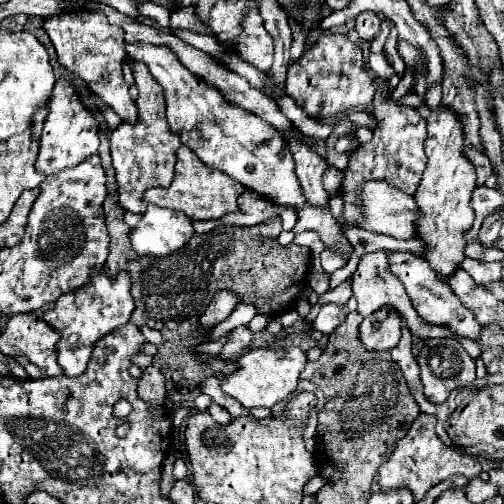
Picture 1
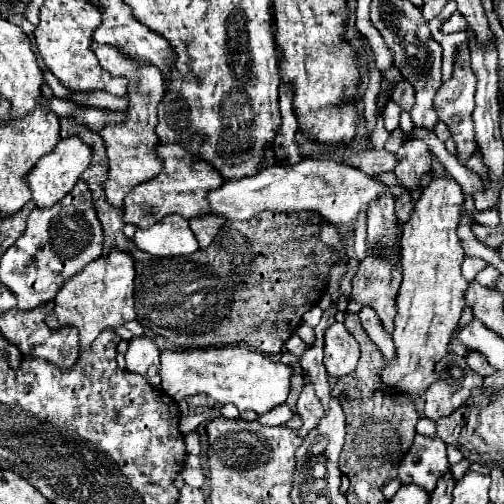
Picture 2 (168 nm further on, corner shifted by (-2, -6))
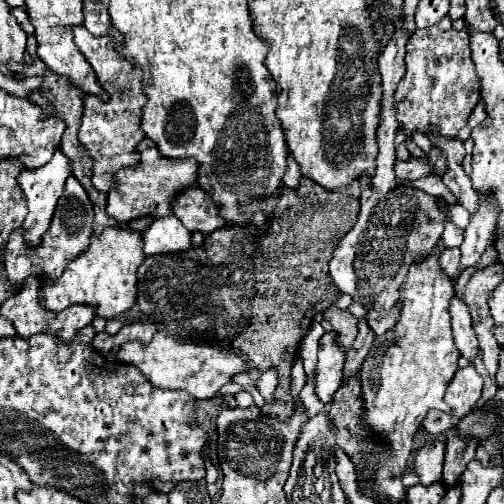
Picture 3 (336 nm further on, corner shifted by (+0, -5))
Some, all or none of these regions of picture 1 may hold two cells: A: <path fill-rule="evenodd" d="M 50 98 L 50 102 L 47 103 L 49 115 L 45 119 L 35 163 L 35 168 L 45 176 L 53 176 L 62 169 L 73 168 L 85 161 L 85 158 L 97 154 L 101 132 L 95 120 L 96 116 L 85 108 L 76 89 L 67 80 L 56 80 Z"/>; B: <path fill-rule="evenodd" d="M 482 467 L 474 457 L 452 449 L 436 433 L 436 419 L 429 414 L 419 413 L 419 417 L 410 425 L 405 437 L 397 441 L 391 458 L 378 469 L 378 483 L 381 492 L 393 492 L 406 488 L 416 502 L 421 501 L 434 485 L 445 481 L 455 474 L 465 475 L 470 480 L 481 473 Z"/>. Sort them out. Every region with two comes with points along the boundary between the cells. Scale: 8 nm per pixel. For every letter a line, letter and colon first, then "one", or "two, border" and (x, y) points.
A: one
B: one

